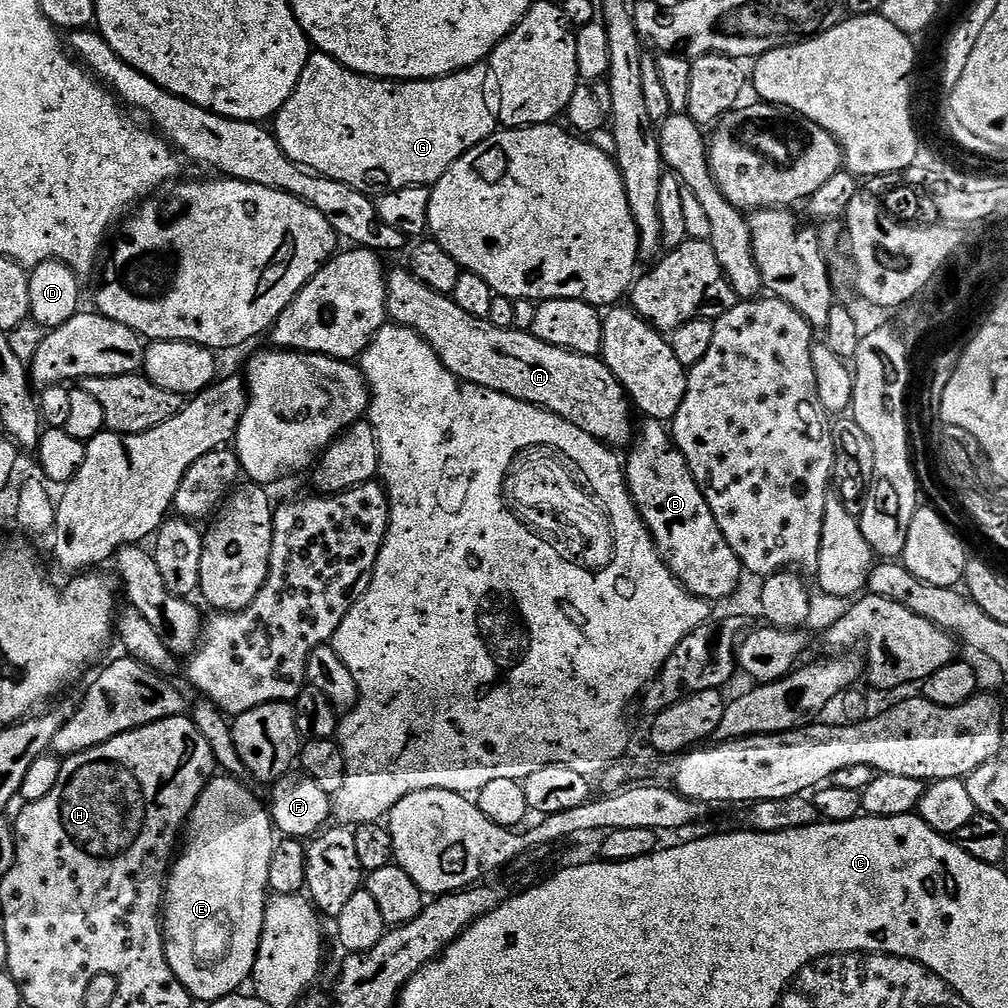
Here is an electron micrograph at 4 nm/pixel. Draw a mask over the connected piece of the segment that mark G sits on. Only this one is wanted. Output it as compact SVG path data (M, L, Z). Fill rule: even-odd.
M316 50L309 55L294 94L290 94L288 101L281 106L280 111L274 117L274 125L276 124L274 135L282 146L282 150L301 168L307 168L309 172L317 176L325 176L334 182L342 182L354 190L379 198L386 192L402 190L419 184L431 186L438 183L448 173L448 167L454 162L458 162L458 158L462 158L462 154L466 154L497 131L498 116L493 105L492 108L488 105L488 96L484 93L487 88L490 88L490 68L487 63L475 64L464 68L461 72L440 76L436 80L380 80L377 76L363 76L360 72L351 72L350 69L343 68L333 56Z

